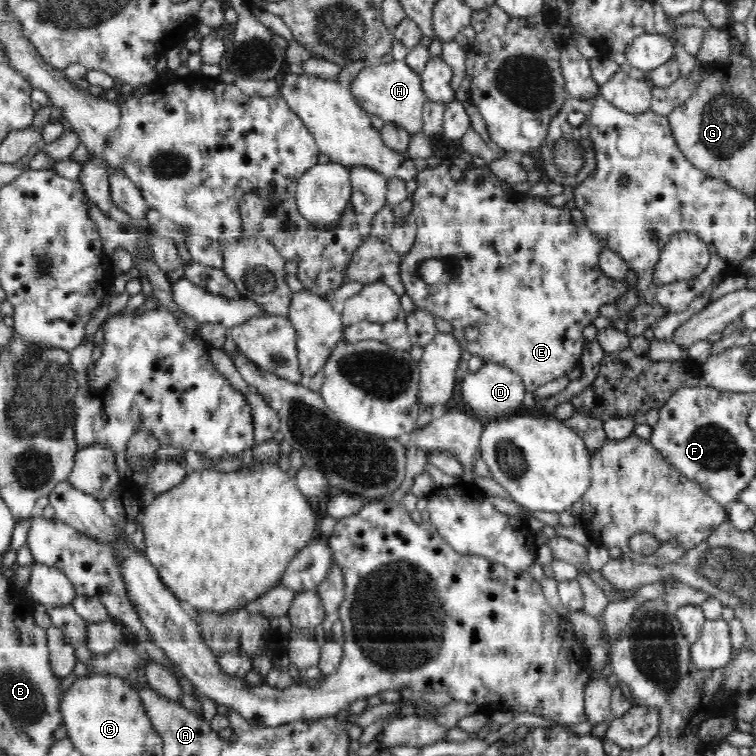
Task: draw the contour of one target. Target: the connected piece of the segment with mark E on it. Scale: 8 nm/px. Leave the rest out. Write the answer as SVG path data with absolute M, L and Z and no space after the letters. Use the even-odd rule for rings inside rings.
M440 163L435 167L428 166L426 169L417 172L415 178L417 188L413 195L410 195L410 199L413 201L411 218L417 225L417 238L412 249L403 255L399 269L401 282L405 288L404 292L407 293L407 296L410 296L413 304L418 308L427 310L438 318L451 322L452 334L459 341L462 351L465 350L471 355L482 357L484 363L496 363L507 366L510 370L521 376L525 389L528 392L534 392L539 386L566 376L574 368L580 366L584 346L587 342L582 333L584 328L590 326L592 320L599 316L598 311L604 304L612 304L615 300L620 300L628 292L628 286L625 280L614 280L602 273L602 270L599 268L599 257L602 254L602 250L604 250L604 244L596 238L586 225L578 226L578 224L575 224L569 209L551 206L540 195L532 196L508 190L508 183L498 179L489 166L477 167L472 163L468 164L468 168L464 171L464 178L457 181L450 177L450 173L448 173L449 168L450 165ZM430 258L438 258L446 262L445 269L447 270L448 277L440 284L428 285L424 280L420 280L418 274L416 274L420 264L426 260L431 260ZM468 326L476 326L480 330L480 336L476 342L468 342L466 340L464 330Z

